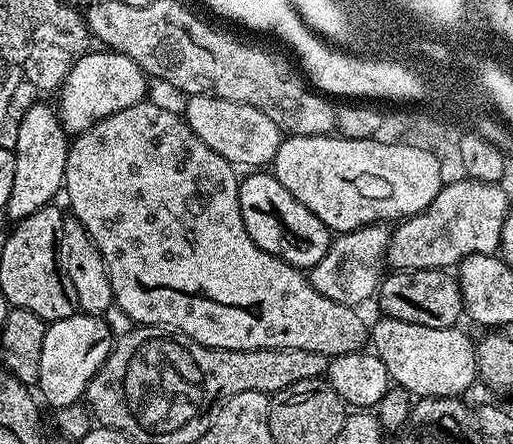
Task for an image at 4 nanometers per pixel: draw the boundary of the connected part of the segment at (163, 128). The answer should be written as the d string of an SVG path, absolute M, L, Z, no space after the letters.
M140 102L125 110L117 110L117 114L109 114L101 122L97 122L89 130L78 133L70 141L65 162L65 196L71 203L70 215L83 223L84 230L91 236L92 242L107 263L107 277L111 283L111 295L114 307L120 308L129 319L139 326L162 326L174 330L204 344L207 348L224 348L225 350L257 350L258 348L296 348L297 350L317 350L317 354L340 356L346 352L358 352L368 343L369 324L358 316L356 309L350 304L333 302L333 298L325 298L313 290L310 279L300 269L287 264L279 257L267 253L254 244L246 232L239 212L238 192L240 177L235 177L236 169L221 154L209 150L205 142L201 142L191 132L186 119L175 112L170 112L163 104Z

